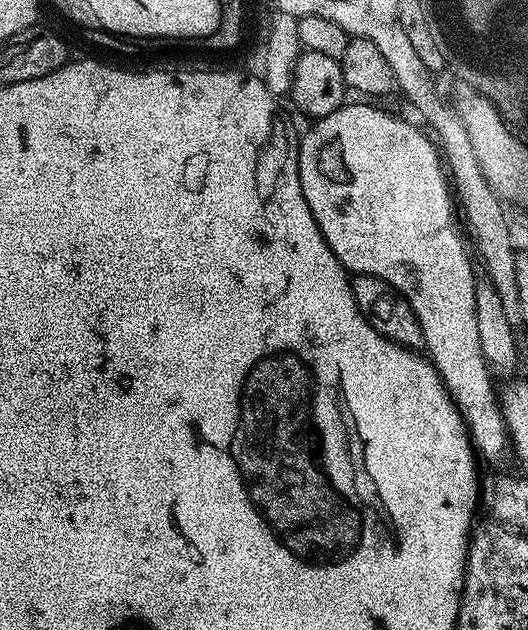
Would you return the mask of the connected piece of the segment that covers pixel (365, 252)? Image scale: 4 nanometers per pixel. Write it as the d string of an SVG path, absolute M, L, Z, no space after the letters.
M345 103L341 108L339 108L337 111L333 111L333 115L325 115L324 117L318 118L314 122L315 125L312 127L311 130L308 131L307 134L304 135L303 141L302 137L301 140L298 142L299 146L299 178L301 179L301 191L303 192L303 198L305 199L305 203L309 203L309 211L313 211L313 219L317 223L317 227L321 231L321 235L325 239L325 243L328 245L329 248L333 251L333 255L337 255L337 259L339 262L343 264L344 269L347 270L348 274L354 275L357 273L364 273L365 275L371 275L373 277L376 277L377 279L384 281L385 283L389 284L394 288L404 299L407 300L407 303L411 310L413 311L413 315L417 319L417 323L421 327L421 331L423 332L423 344L425 346L425 353L426 356L429 358L432 365L435 366L435 369L437 372L439 372L439 380L443 382L444 389L447 390L448 397L451 398L457 413L459 417L461 418L466 430L467 430L467 436L470 437L472 446L478 454L480 458L483 457L487 461L495 461L498 459L499 456L502 455L503 452L508 452L509 449L509 434L507 431L507 425L503 422L503 410L499 407L499 397L497 396L497 393L493 390L491 390L491 377L493 378L492 370L489 368L488 363L486 359L481 355L481 339L477 339L477 311L475 310L475 282L477 280L477 274L474 273L473 270L471 270L471 261L469 258L467 258L467 249L465 246L463 246L463 237L464 234L461 232L459 234L459 229L457 226L455 226L455 217L457 221L457 213L456 210L453 208L453 193L452 190L449 188L449 181L448 178L445 176L445 169L444 166L441 164L441 157L440 154L437 152L436 146L433 144L432 138L428 136L426 132L425 134L422 133L421 130L418 129L415 125L410 125L407 121L402 121L399 117L394 117L391 113L386 113L383 109L374 109L374 104L371 103L363 103L367 105L351 105L352 103Z

